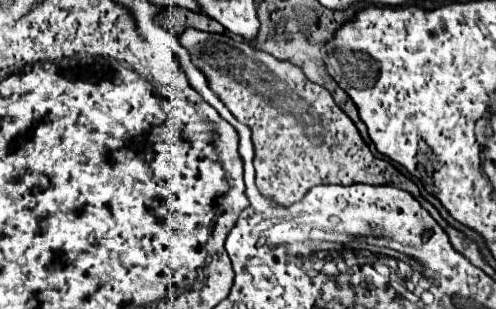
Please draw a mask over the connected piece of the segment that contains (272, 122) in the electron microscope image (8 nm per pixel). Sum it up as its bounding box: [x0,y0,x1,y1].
[179,29,425,205]

